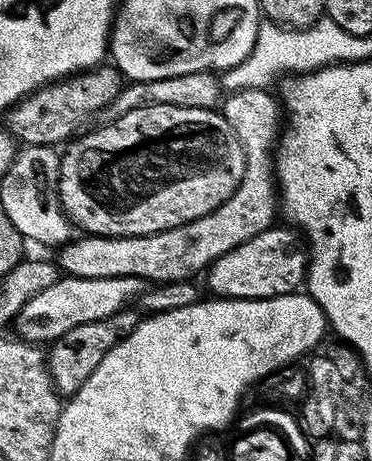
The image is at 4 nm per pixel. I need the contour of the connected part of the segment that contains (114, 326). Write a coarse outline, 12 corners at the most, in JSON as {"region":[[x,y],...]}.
{"region":[[127,307],[82,323],[46,353],[61,395],[77,393],[115,345],[138,328]]}

